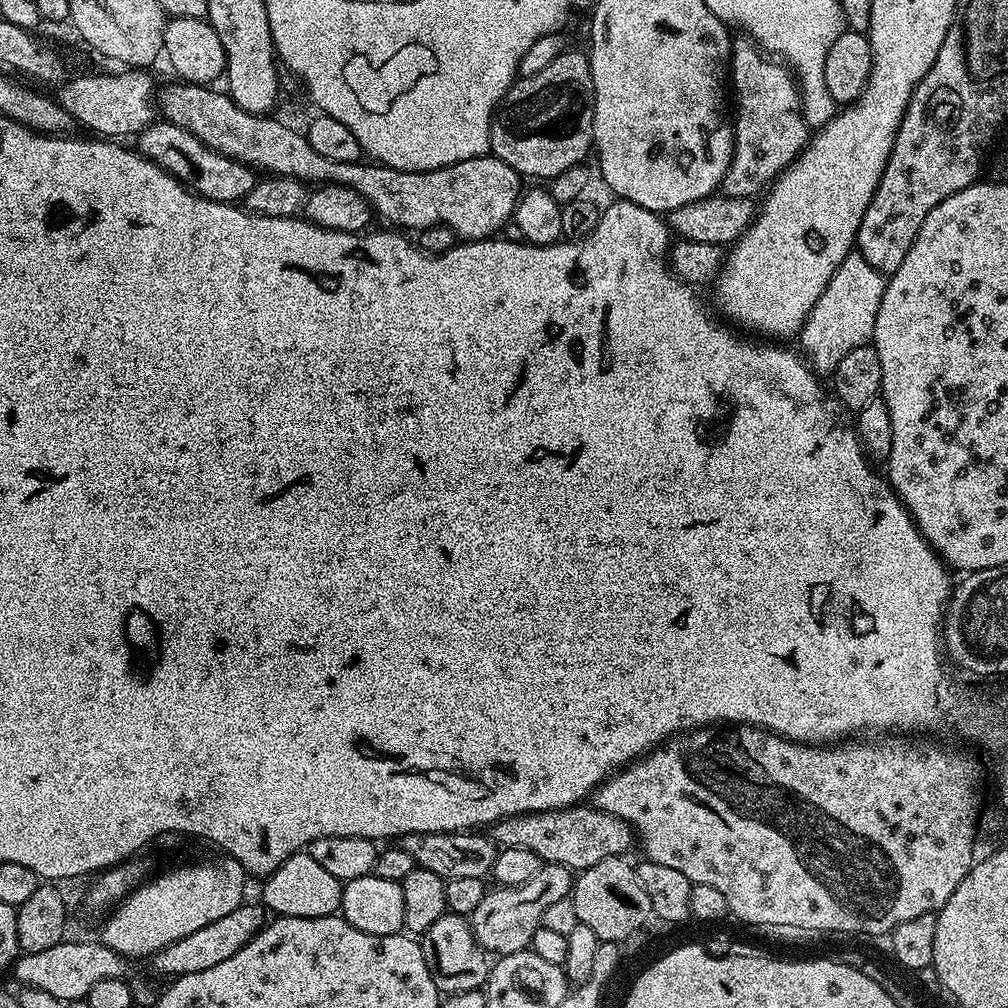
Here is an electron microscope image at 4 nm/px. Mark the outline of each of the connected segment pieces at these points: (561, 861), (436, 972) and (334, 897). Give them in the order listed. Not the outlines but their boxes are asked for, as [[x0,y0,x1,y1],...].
[[490,806,634,870],[422,912,490,994],[259,850,343,918]]

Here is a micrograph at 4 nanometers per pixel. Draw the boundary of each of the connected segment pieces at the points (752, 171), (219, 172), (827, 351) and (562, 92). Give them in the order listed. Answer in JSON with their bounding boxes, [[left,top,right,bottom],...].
[[722,39,810,198],[138,122,258,204],[798,250,885,377],[491,50,595,182]]

